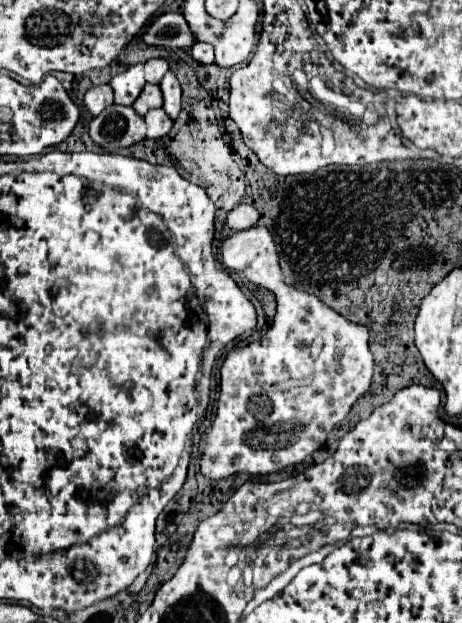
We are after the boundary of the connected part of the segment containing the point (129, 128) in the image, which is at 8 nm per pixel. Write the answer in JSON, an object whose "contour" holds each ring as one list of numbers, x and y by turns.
{"contour":[[110,105,90,121,90,139,106,153,132,147,146,137,146,123,132,107]]}

